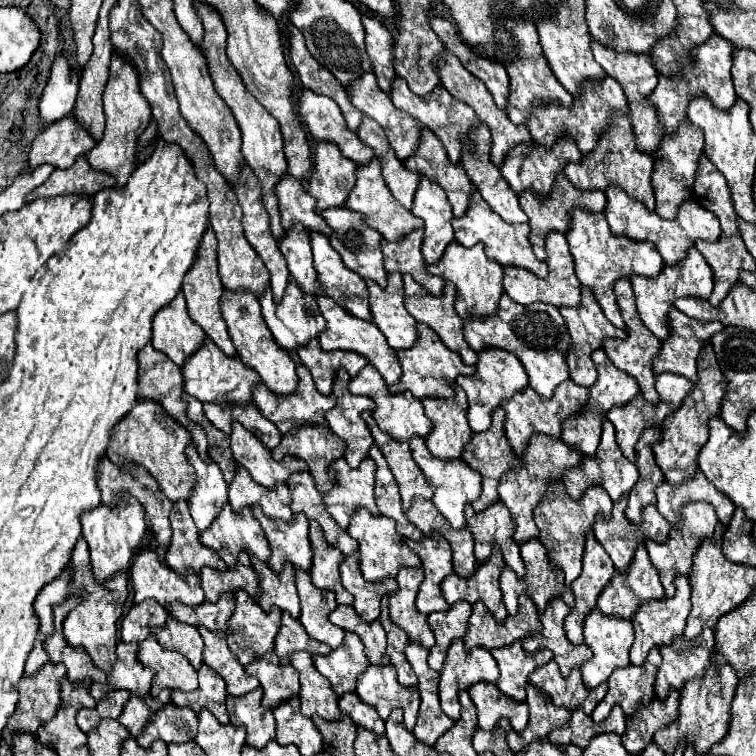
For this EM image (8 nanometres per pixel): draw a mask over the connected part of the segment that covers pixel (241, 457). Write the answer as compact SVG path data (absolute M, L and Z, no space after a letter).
M232 422L230 448L232 448L236 464L244 466L250 472L254 482L268 486L268 488L274 488L278 480L286 482L292 472L308 470L304 460L296 456L284 456L284 460L280 462L274 460L270 450L238 422Z

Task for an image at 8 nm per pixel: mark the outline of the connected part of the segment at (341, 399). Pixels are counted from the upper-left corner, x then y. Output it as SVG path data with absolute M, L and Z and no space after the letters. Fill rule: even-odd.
M340 370L336 372L336 380L332 386L332 394L336 396L336 406L326 414L326 422L330 430L342 438L348 446L348 452L344 452L344 460L356 468L364 456L368 456L368 448L372 446L372 436L362 420L364 410L372 410L374 402L368 396L354 396L348 392L350 376L348 372Z

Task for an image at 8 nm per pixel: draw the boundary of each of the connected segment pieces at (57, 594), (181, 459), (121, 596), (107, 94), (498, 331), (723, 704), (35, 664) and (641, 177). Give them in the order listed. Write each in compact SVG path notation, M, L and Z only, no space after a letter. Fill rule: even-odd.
M68 568L50 584L46 584L42 588L42 592L36 598L36 614L40 618L40 634L38 634L38 642L44 642L44 638L48 638L54 630L52 626L52 606L60 604L68 598L70 594L70 572Z
M138 398L132 412L124 416L124 420L116 424L116 428L112 428L106 454L114 464L134 462L144 466L156 478L164 494L172 502L176 502L180 498L188 500L192 492L194 470L188 466L188 458L184 452L188 444L190 444L190 436L182 424L176 424L176 420L172 420L172 416L168 416L164 408L160 408L160 404L156 404L154 400Z
M80 536L80 540L74 546L72 558L70 558L70 572L72 572L72 596L80 596L80 604L68 612L64 620L64 636L70 646L78 648L82 646L94 660L94 664L108 672L110 666L116 662L116 624L122 616L124 602L128 596L128 574L120 572L112 578L108 578L104 584L96 582L92 564L90 564L90 552L86 540Z
M120 54L112 56L110 64L110 78L104 90L104 114L106 114L106 130L104 138L86 154L88 164L94 170L102 170L116 178L116 186L124 186L128 176L136 168L136 152L138 152L138 138L150 124L150 104L140 92L138 86L138 72L136 68L126 62Z
M502 294L498 302L498 312L494 316L486 318L466 318L464 320L464 336L466 342L472 346L472 350L480 352L484 348L504 348L522 362L524 370L528 372L530 386L544 398L554 396L554 388L560 382L570 380L568 366L566 366L566 352L568 352L568 330L564 324L564 318L560 316L556 306L534 302L528 306L516 304L508 298L508 294Z
M714 652L710 656L710 664L708 664L708 672L704 674L704 680L688 680L688 684L684 684L684 688L680 690L680 706L678 706L676 724L662 728L654 736L654 742L660 748L664 748L666 754L672 754L682 738L686 738L686 742L694 744L696 752L700 752L700 754L708 752L710 746L720 742L728 732L730 702L734 698L734 692L736 692L736 686L740 680L738 680L734 668L728 668L728 664L720 664L720 668L716 668L716 664L712 664L712 660L716 660Z
M34 644L34 650L30 652L30 656L28 656L28 660L26 660L26 674L28 676L32 676L42 664L46 664L48 662L48 654L46 654L46 650L42 648L42 644Z
M612 112L610 126L600 134L598 146L592 152L588 152L588 156L582 156L580 164L568 164L568 168L564 168L564 174L580 190L606 190L608 186L620 186L628 196L646 204L648 210L654 210L656 200L650 184L652 170L654 156L636 148L636 138L632 136L632 124L628 116L624 112Z

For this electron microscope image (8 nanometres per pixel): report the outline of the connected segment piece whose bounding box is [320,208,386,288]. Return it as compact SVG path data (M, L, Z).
M326 208L320 214L328 222L328 226L332 228L330 244L340 254L344 266L350 268L352 272L360 274L362 278L372 278L374 282L378 282L384 288L384 284L386 284L386 270L384 270L384 256L380 252L380 240L382 240L380 232L370 228L364 222L364 216L360 216L358 212L352 212L348 208Z

